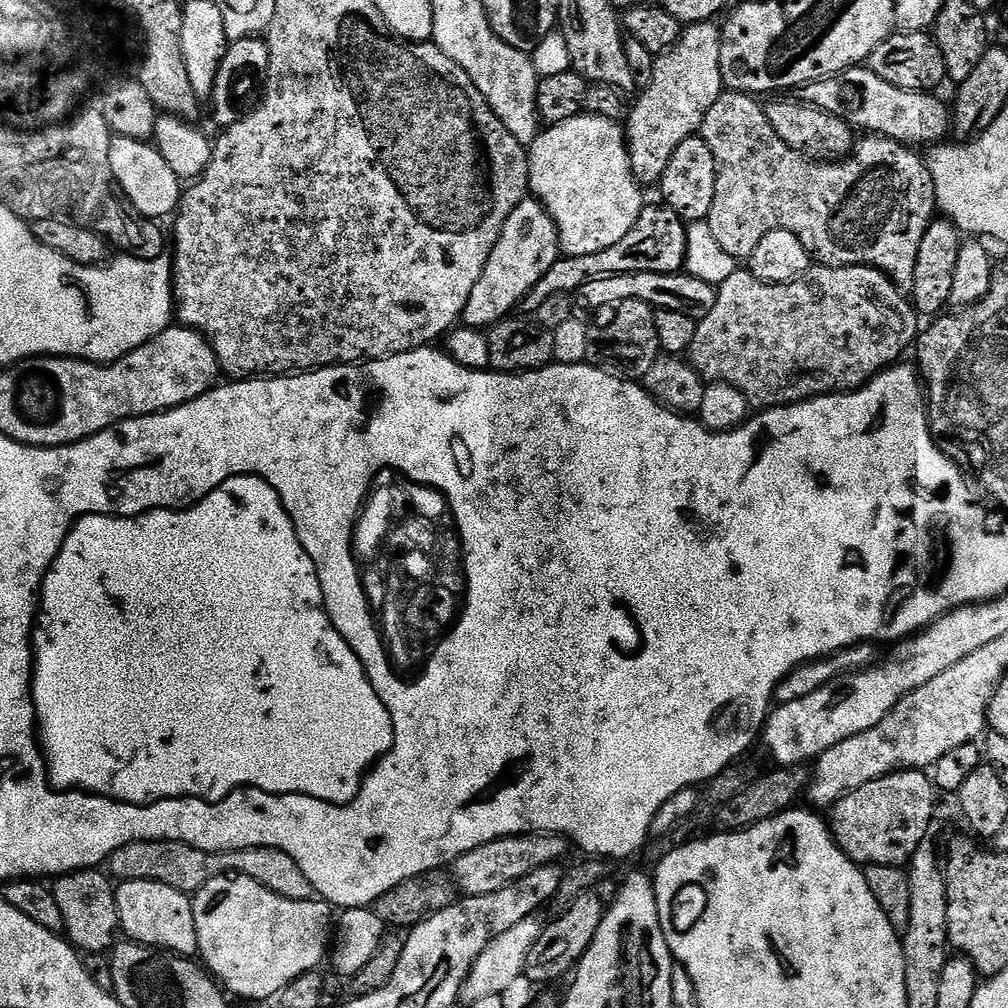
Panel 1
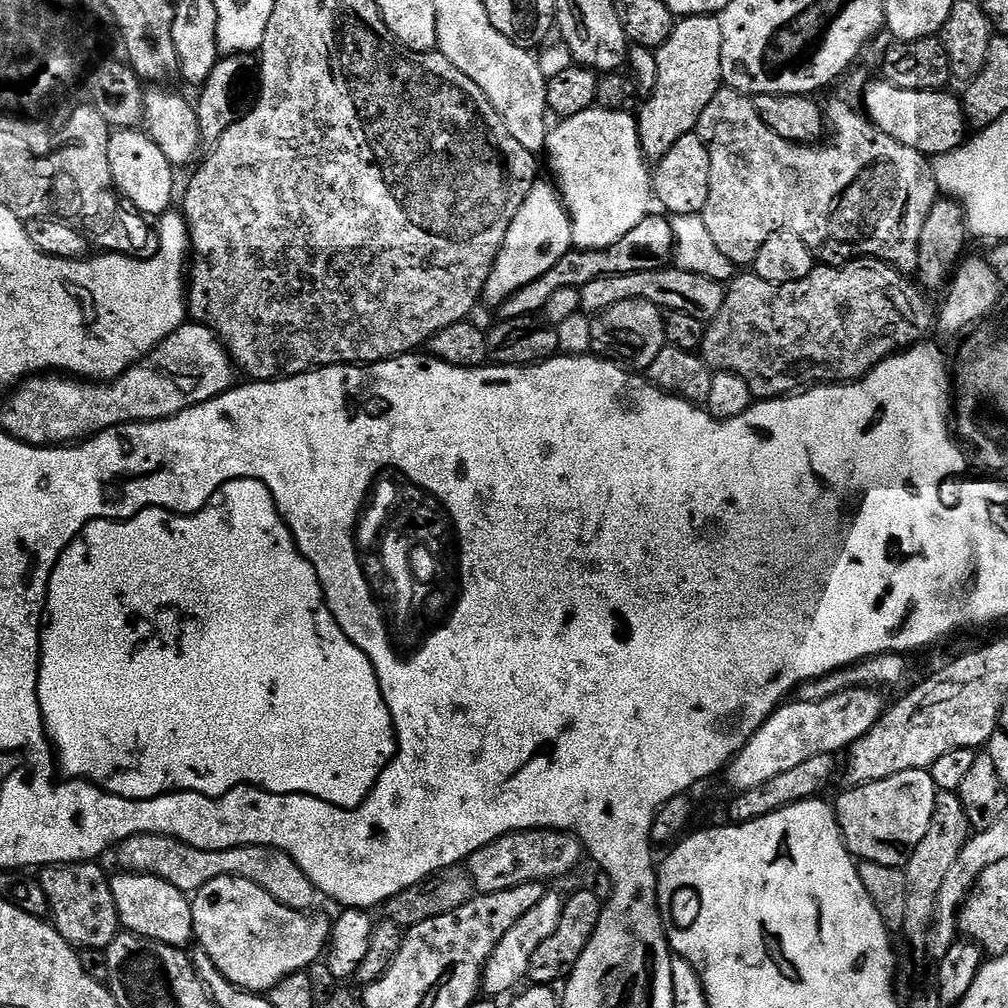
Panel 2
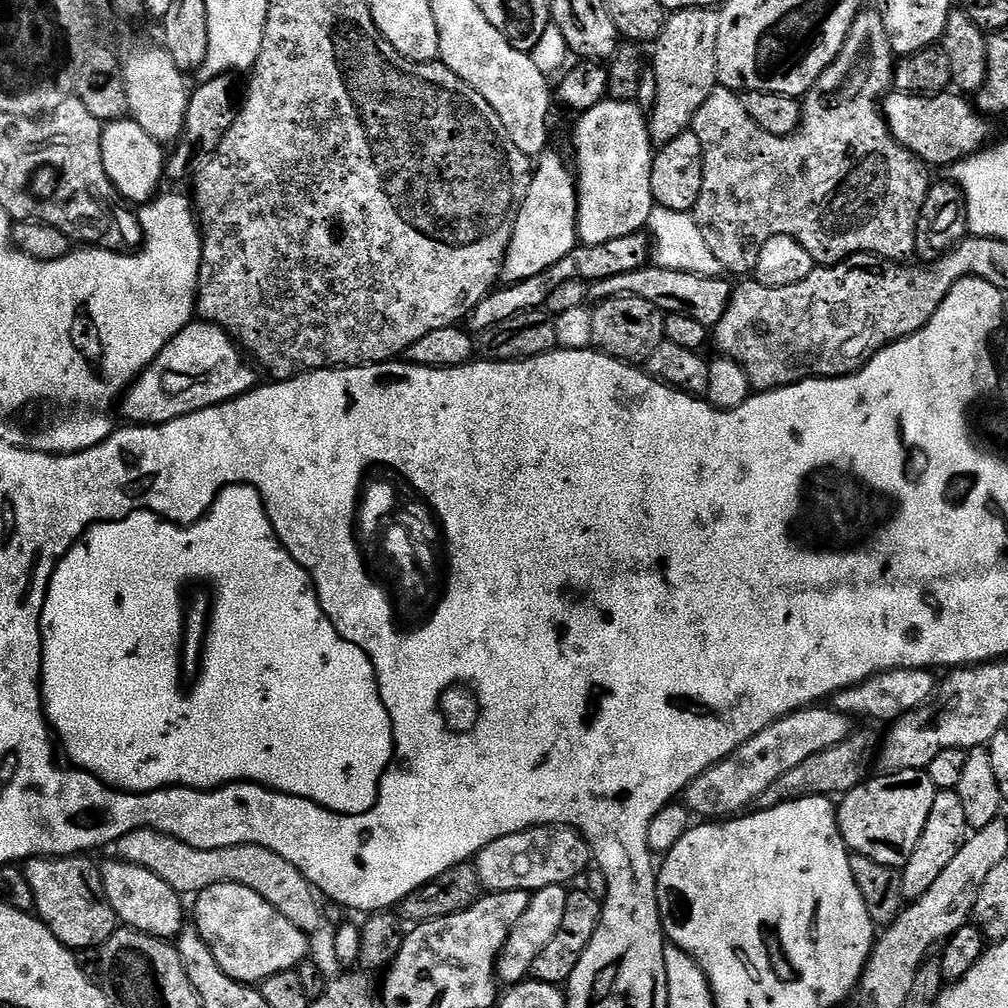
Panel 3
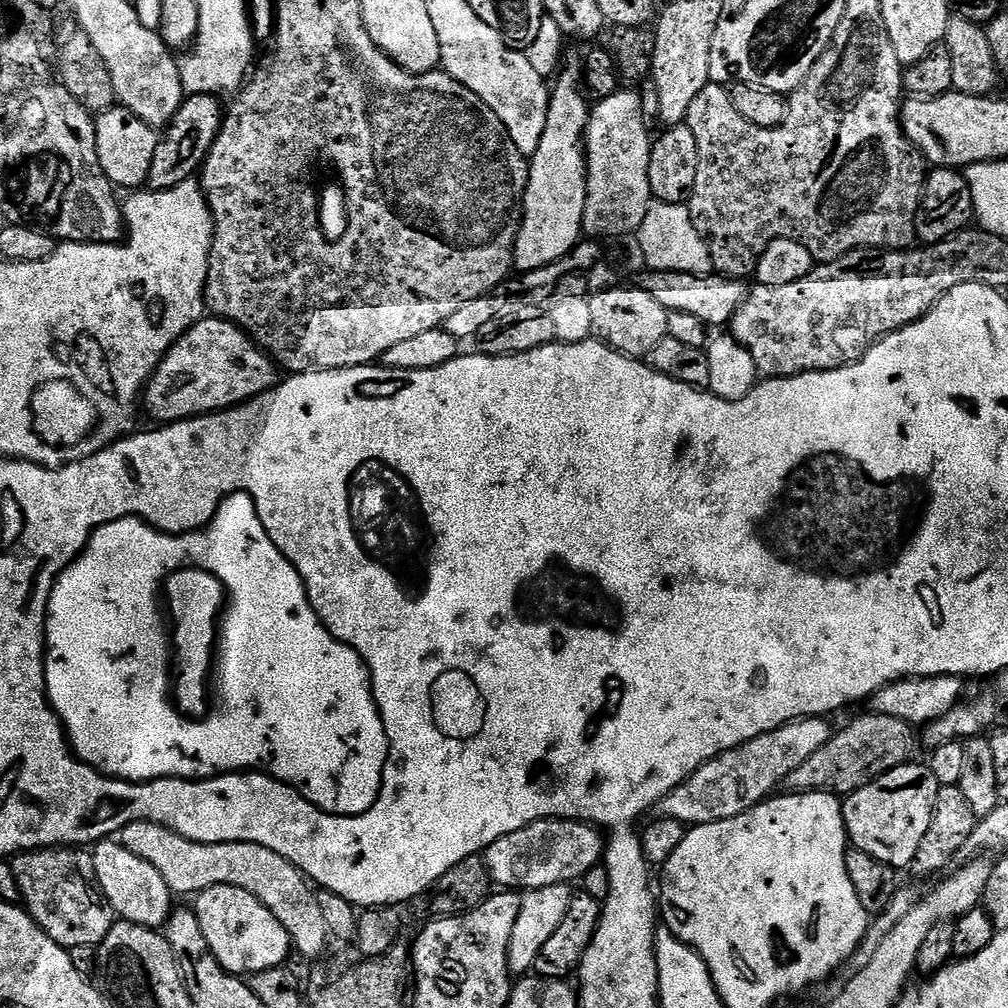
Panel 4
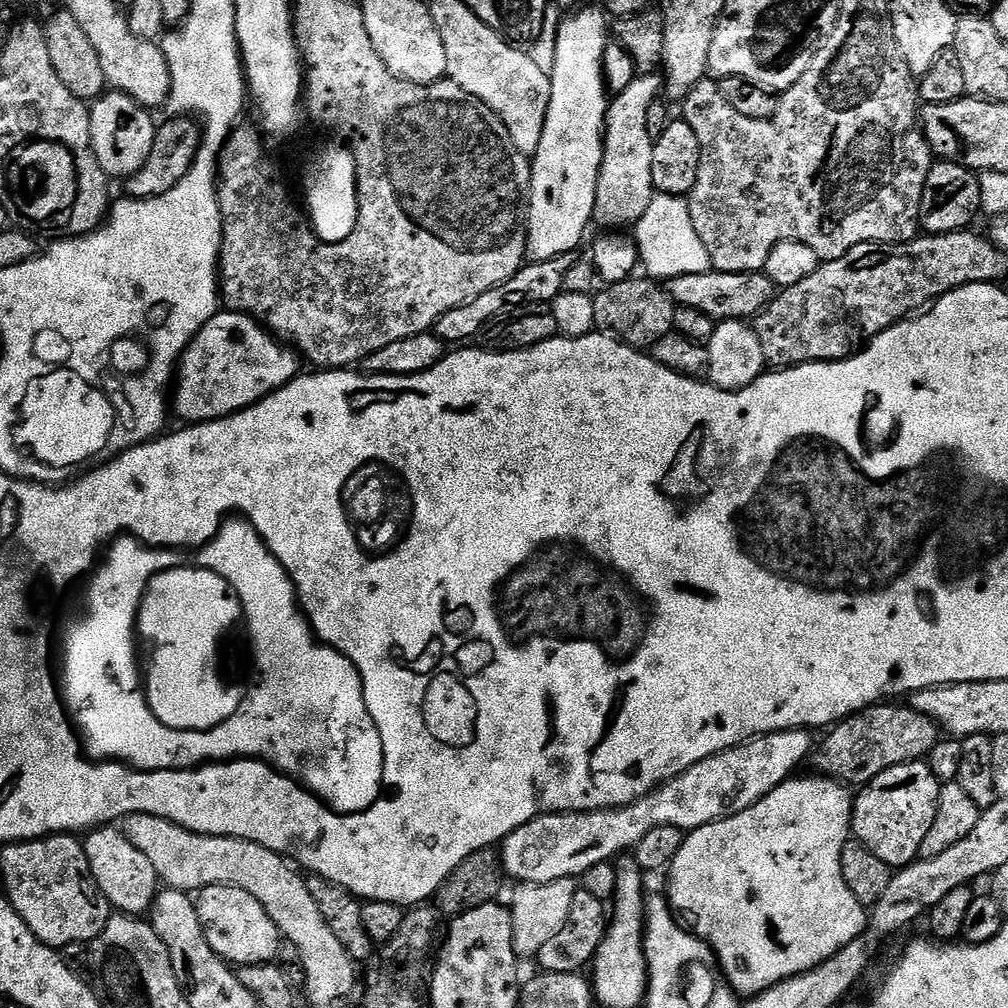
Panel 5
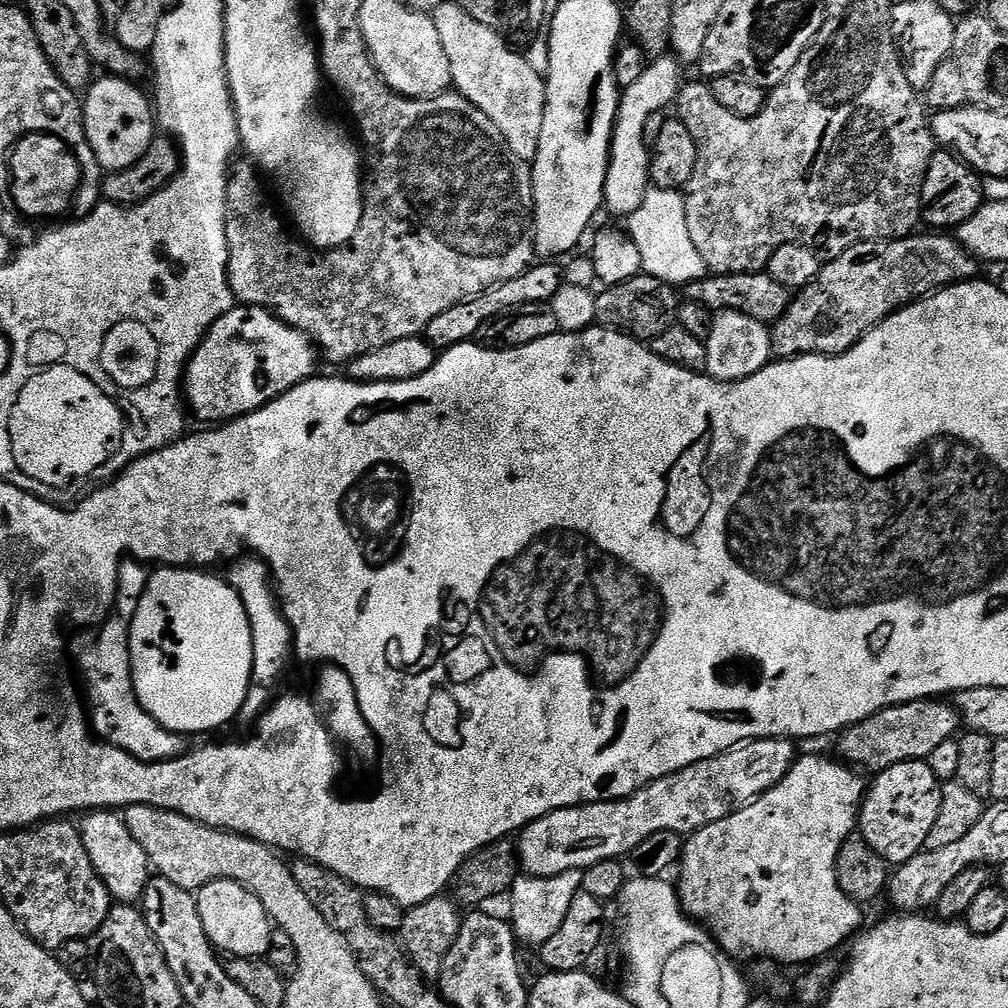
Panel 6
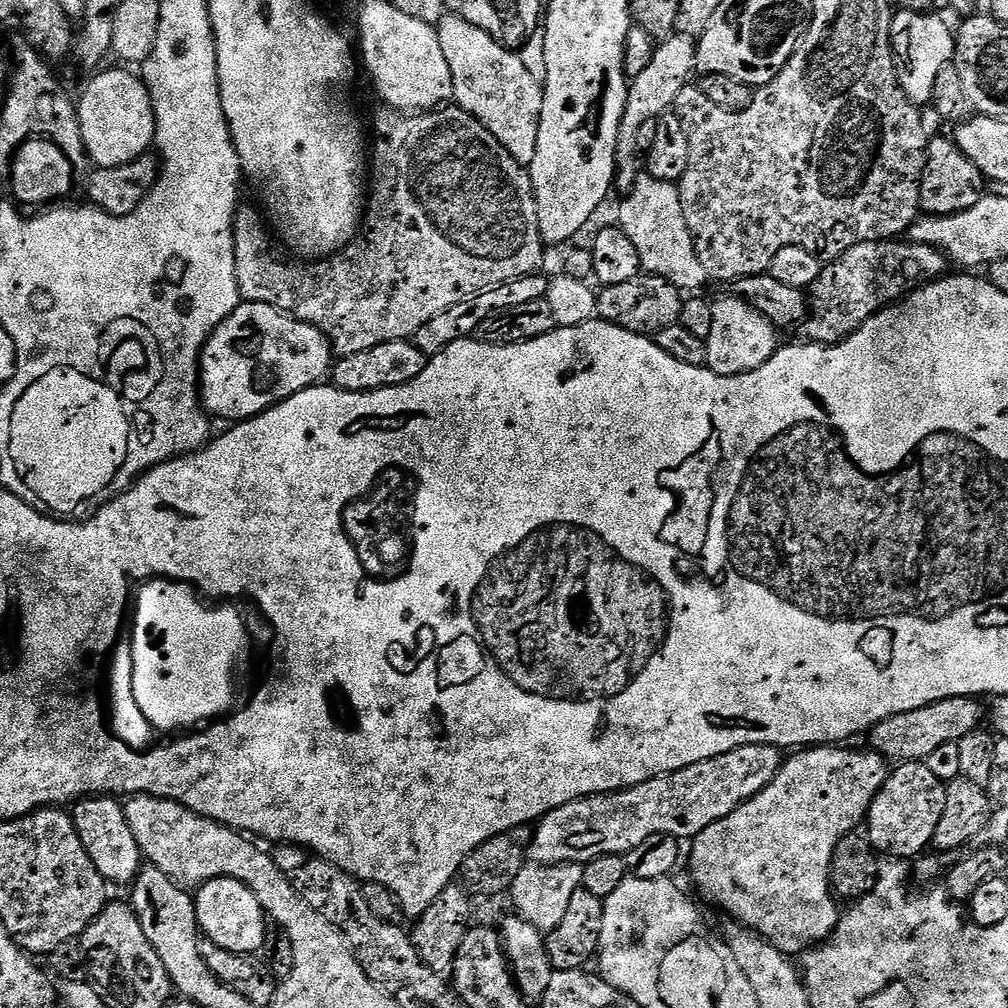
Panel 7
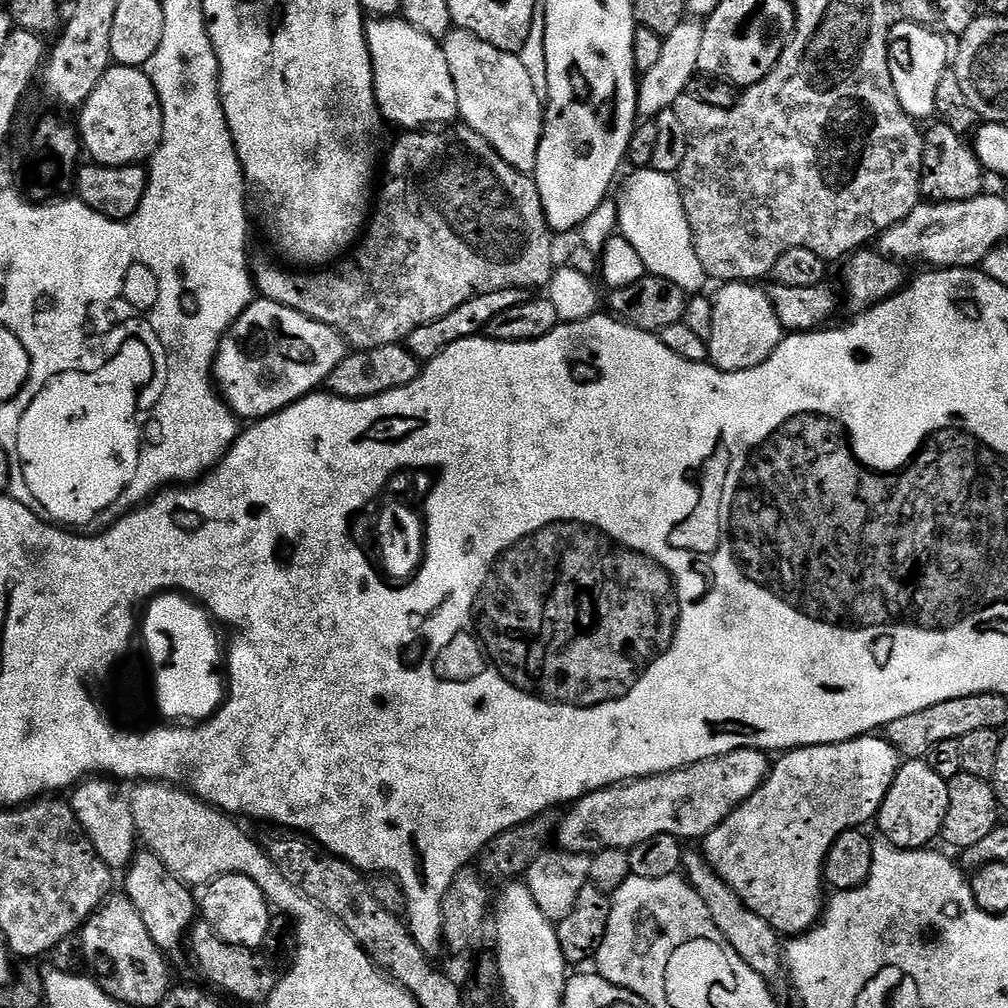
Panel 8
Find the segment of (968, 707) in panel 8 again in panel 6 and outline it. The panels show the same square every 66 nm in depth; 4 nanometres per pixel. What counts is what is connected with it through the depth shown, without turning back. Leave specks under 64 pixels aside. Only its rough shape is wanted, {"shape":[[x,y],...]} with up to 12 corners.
{"shape":[[951,703],[895,704],[839,733],[839,759],[885,772],[962,728]]}

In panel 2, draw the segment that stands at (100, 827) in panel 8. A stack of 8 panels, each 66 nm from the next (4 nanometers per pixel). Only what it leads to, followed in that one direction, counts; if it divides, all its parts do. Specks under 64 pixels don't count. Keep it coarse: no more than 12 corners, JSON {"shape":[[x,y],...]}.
{"shape":[[110,880],[120,923],[171,948],[193,939],[189,897],[170,882]]}

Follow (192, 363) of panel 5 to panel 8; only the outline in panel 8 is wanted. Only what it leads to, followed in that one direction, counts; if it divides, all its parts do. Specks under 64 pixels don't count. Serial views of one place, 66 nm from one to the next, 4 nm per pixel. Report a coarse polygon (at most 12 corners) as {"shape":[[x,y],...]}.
{"shape":[[253,299],[222,338],[214,383],[244,422],[316,388],[350,345]]}

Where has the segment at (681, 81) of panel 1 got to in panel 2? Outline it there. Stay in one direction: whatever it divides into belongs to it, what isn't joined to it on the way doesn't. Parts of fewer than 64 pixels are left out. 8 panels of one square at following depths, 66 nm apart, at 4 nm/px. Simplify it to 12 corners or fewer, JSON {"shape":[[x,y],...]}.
{"shape":[[686,16],[636,116],[660,160],[722,87],[722,26]]}

